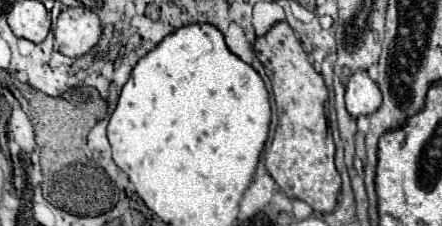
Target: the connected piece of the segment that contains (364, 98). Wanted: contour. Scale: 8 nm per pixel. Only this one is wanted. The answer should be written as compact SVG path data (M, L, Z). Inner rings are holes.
M356 71L350 75L346 85L346 107L352 117L374 113L380 107L380 101L382 93L378 83L372 81L366 71Z

